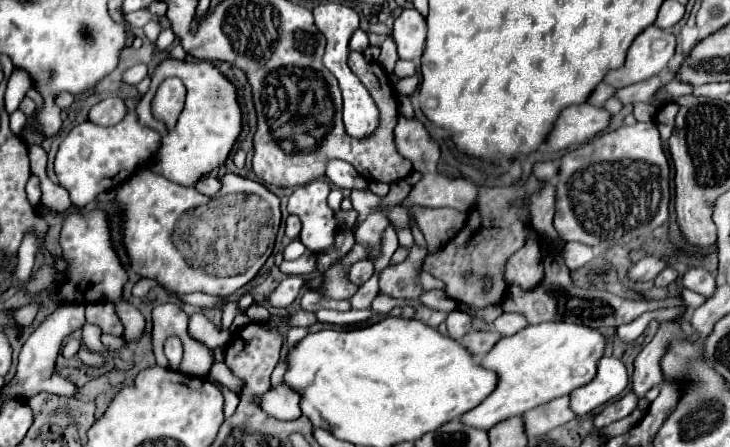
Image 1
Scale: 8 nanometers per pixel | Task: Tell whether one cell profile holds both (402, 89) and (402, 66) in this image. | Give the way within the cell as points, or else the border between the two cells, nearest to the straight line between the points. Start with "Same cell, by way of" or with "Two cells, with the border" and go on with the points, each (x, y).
Two cells, with the border (398, 80), (417, 74)

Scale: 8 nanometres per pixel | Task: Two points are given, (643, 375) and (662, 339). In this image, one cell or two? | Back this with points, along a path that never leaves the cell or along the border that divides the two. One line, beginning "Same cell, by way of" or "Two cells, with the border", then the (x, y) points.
Same cell, by way of (642, 373)

